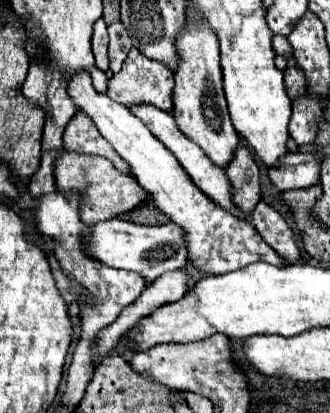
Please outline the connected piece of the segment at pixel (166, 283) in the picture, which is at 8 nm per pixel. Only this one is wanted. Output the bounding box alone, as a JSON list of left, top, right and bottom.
[95,264,191,362]

